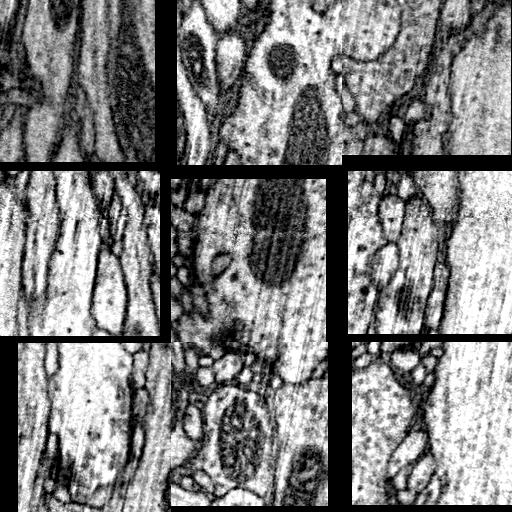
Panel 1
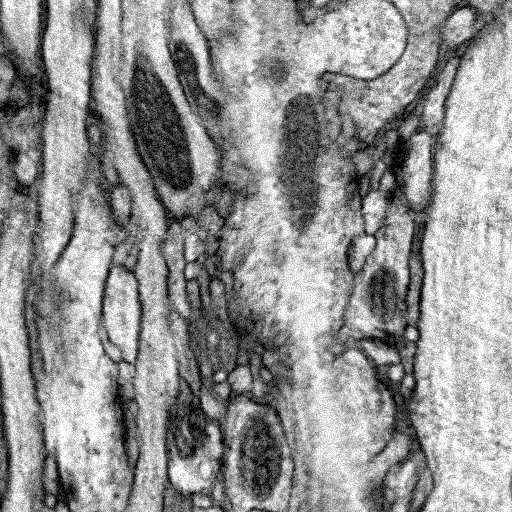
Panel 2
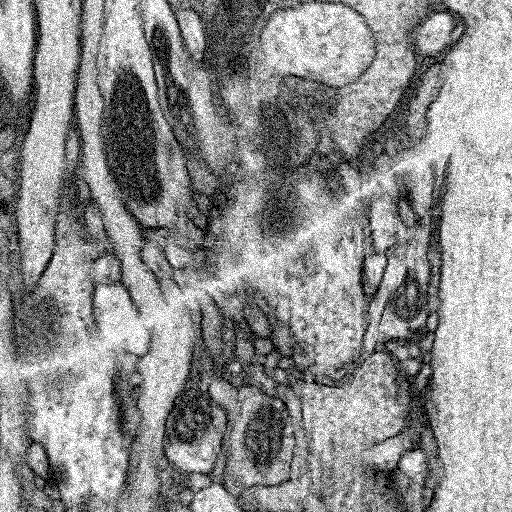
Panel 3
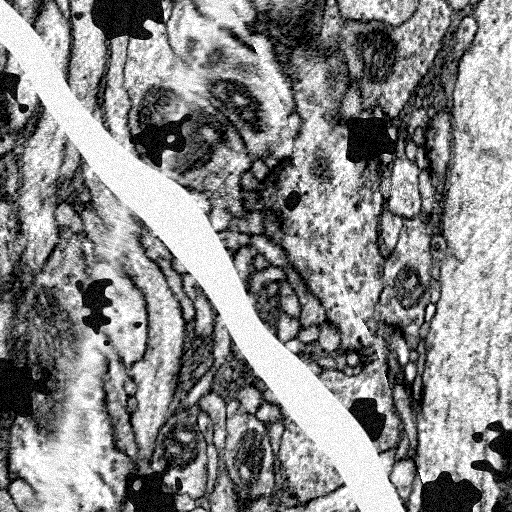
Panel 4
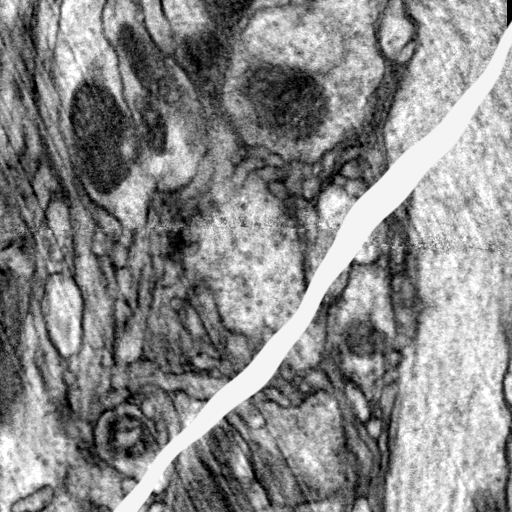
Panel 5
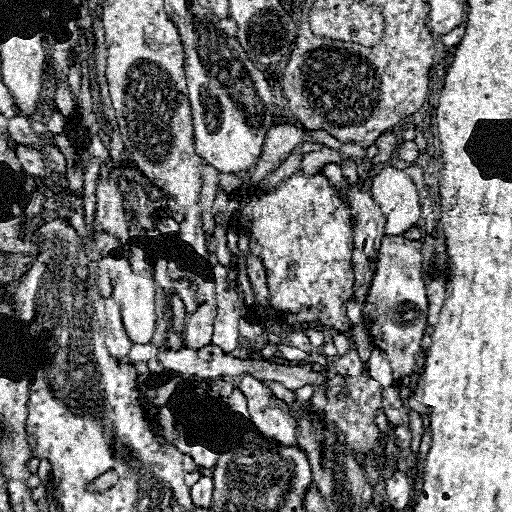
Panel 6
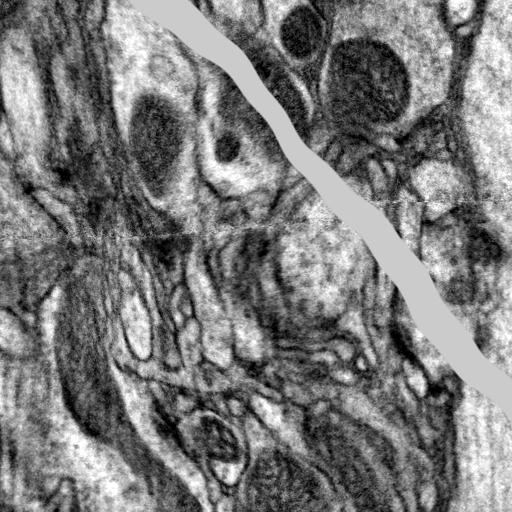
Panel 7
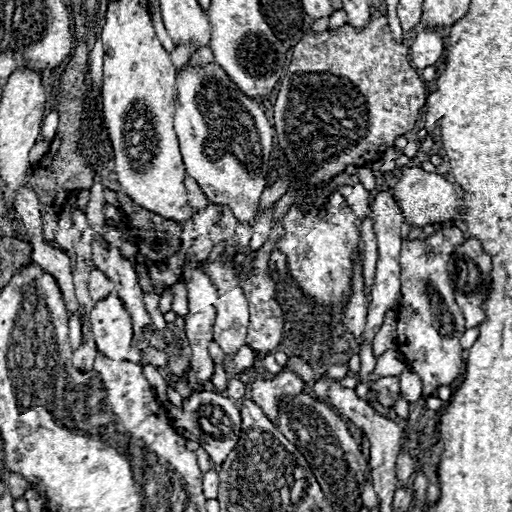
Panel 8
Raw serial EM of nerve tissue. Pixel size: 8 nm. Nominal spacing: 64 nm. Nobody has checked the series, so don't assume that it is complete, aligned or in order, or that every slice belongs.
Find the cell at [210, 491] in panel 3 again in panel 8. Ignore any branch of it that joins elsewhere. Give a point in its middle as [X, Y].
[211, 479]

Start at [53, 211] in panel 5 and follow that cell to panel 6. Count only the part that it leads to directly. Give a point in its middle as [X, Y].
[110, 214]

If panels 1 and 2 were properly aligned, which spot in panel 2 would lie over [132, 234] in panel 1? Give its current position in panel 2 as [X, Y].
[149, 249]

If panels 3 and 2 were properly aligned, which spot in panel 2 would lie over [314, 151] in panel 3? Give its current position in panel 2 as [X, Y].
[334, 142]

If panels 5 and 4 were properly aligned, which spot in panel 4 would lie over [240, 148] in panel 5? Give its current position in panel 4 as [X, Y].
[333, 105]

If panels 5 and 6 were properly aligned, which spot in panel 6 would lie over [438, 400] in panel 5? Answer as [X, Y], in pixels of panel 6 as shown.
[465, 372]

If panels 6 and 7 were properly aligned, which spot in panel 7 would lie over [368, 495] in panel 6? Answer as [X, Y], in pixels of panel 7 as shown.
[395, 502]

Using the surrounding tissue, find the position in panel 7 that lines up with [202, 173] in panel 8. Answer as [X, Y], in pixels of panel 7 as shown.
[215, 170]

